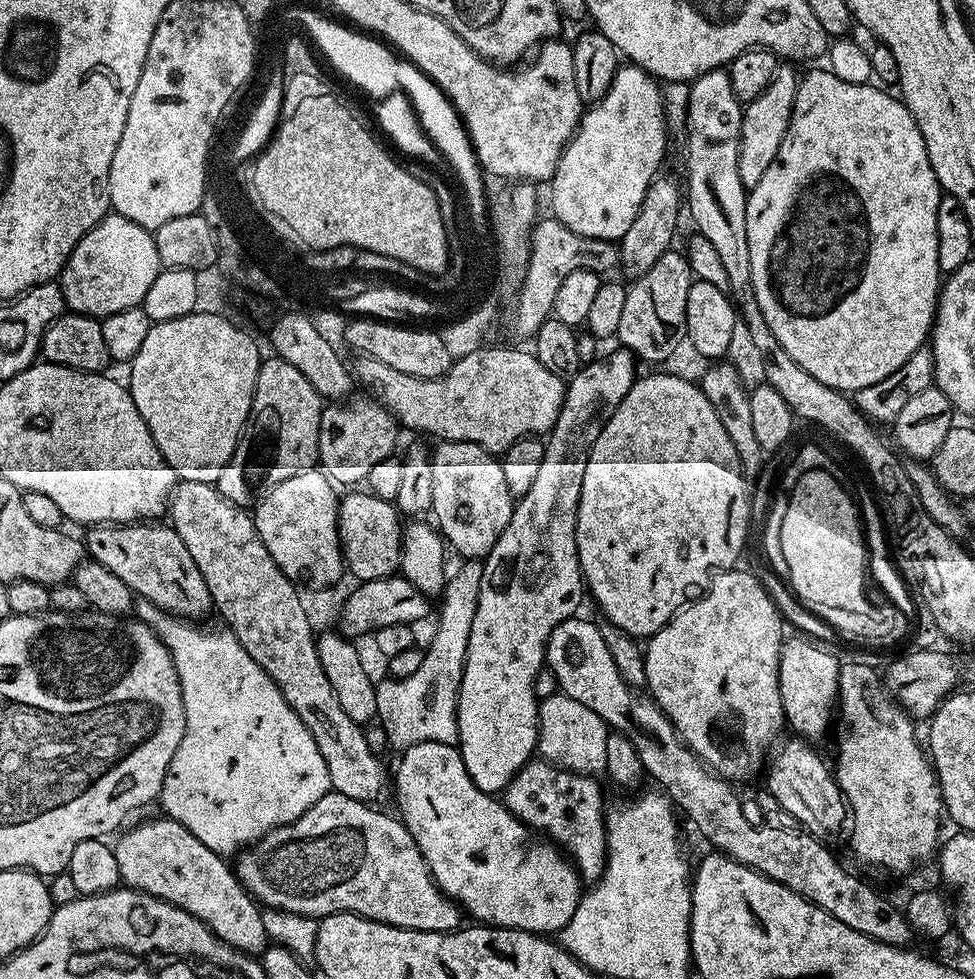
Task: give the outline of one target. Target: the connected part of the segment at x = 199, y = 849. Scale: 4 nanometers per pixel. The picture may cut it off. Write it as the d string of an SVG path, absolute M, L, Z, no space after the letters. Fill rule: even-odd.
M167 818L148 820L145 824L136 824L129 832L119 833L120 841L115 841L114 851L118 858L118 870L121 881L127 887L162 898L198 918L222 942L226 942L239 952L249 954L263 953L270 941L266 926L262 926L262 908L251 892L240 882L233 865L225 857L218 855L210 846L202 846L186 826Z

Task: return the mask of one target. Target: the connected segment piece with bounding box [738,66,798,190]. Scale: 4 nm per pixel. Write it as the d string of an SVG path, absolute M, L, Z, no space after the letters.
M777 67L774 78L758 98L747 101L743 105L744 121L740 135L738 150L738 174L742 174L745 189L752 189L762 182L762 174L770 167L770 162L778 154L778 146L782 146L782 138L786 138L786 130L790 126L790 118L794 110L798 72L792 68Z

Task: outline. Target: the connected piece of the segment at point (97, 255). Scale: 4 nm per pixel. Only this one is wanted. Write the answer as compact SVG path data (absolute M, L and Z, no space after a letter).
M109 214L85 234L82 242L78 242L64 263L58 283L65 305L71 311L103 318L118 314L118 310L143 305L147 291L161 271L155 235L138 226L138 222L130 222L130 218Z

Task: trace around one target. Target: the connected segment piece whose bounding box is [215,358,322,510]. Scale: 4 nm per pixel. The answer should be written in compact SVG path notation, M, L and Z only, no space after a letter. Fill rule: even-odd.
M279 358L265 359L260 365L260 373L256 379L256 392L252 395L252 410L248 413L248 423L236 444L230 462L216 479L215 487L219 488L224 497L245 510L260 503L274 486L286 482L286 478L294 478L294 474L307 472L317 463L318 457L318 426L322 411L322 397L306 382L306 374L302 370L294 370L290 362Z

